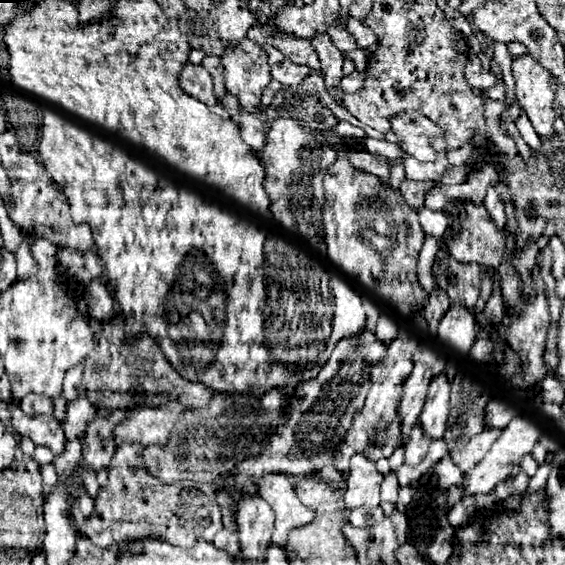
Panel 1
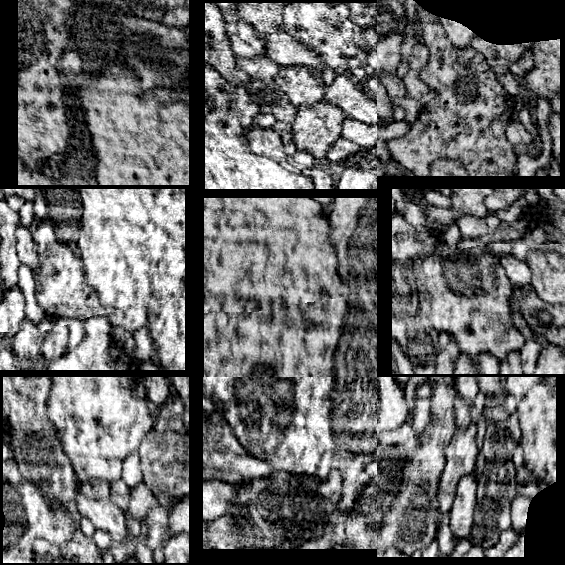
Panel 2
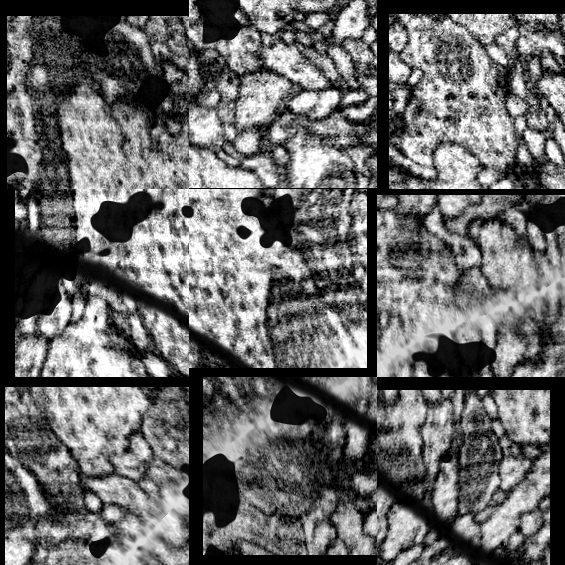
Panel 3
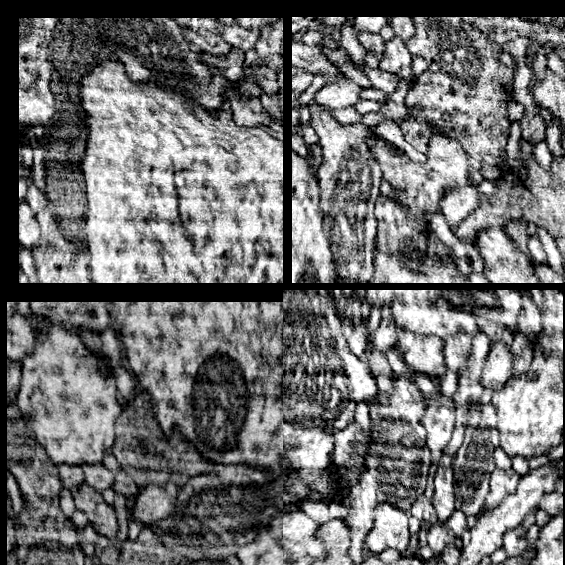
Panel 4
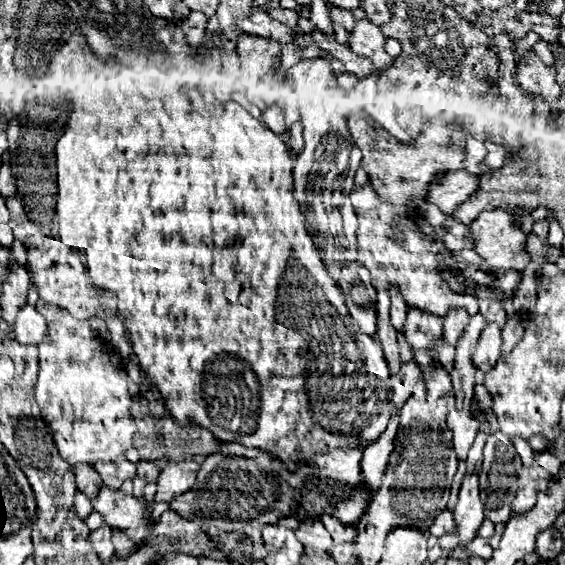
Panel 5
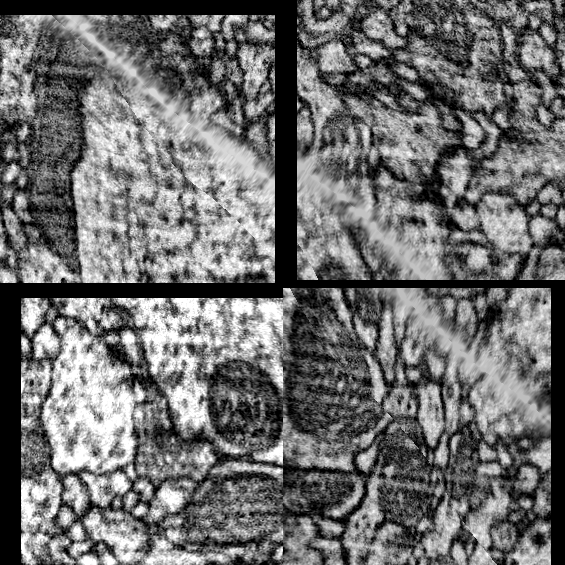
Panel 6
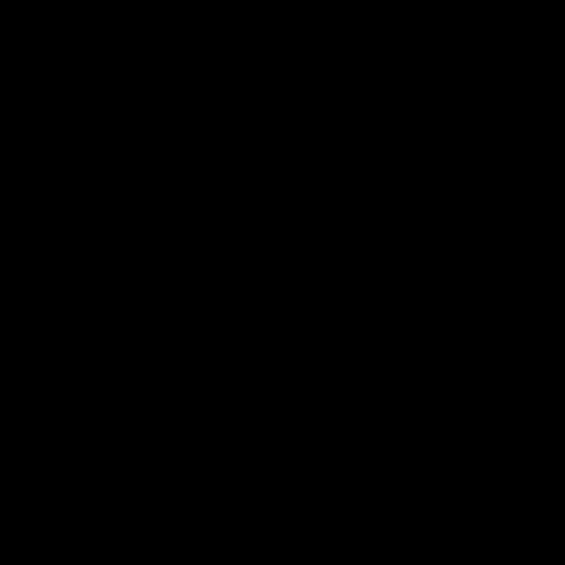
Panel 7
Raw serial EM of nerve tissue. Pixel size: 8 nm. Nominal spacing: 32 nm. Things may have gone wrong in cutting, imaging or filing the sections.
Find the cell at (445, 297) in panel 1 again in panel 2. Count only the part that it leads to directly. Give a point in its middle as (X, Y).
(531, 349)

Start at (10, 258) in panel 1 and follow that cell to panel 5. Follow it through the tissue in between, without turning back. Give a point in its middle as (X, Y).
(31, 325)

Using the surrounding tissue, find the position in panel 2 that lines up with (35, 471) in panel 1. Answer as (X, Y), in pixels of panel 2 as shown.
(95, 551)

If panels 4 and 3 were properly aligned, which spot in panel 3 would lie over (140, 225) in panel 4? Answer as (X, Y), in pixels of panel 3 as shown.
(122, 262)

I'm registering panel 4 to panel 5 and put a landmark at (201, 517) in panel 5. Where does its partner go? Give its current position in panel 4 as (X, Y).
(174, 549)

